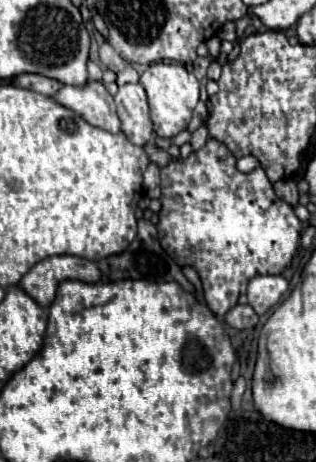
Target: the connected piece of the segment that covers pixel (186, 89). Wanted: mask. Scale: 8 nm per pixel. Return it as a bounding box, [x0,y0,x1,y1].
[141,63,200,137]

